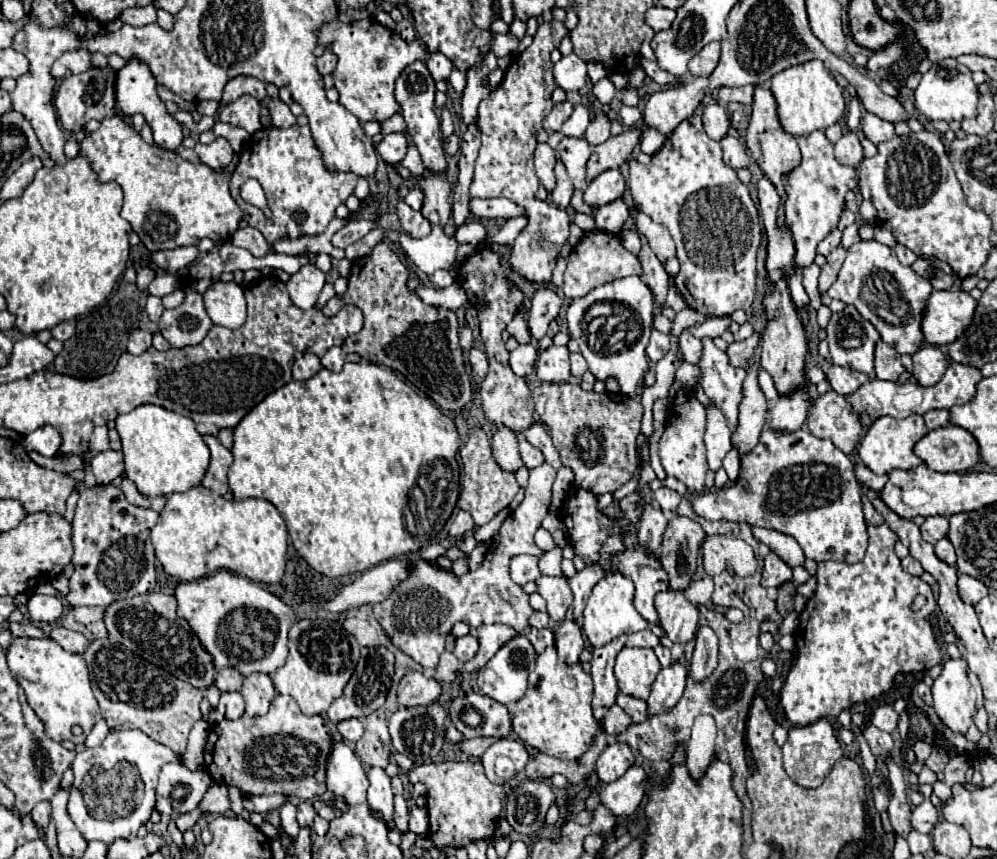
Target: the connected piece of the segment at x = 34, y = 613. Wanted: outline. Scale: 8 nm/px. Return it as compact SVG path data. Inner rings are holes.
M33 594L27 602L27 610L33 622L55 622L61 616L63 606L61 606L61 600L55 596Z

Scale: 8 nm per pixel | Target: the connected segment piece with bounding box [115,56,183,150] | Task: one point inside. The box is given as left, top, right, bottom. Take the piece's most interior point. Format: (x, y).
(135, 88)

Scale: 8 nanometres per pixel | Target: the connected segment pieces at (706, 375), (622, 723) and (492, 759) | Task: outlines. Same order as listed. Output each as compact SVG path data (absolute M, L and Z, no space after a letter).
M703 338L703 358L697 364L701 368L699 382L707 392L709 400L725 414L727 422L735 428L739 416L739 404L743 400L743 380L745 368L735 368L729 356L715 348L713 340Z
M617 704L607 710L605 720L603 720L603 728L607 734L621 734L627 730L629 724L631 724L631 718Z
M501 738L501 740L497 740L495 744L491 744L485 750L485 754L481 756L481 762L483 762L483 768L485 768L487 778L491 782L495 782L495 784L503 784L505 779L495 774L495 763L498 759L513 760L516 775L527 766L529 752L525 750L523 742L513 740L513 738Z

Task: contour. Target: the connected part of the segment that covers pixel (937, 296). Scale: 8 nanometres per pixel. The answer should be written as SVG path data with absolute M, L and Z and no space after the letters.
M963 290L933 292L923 312L923 334L933 346L955 342L971 324L977 300Z

